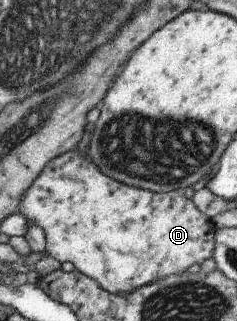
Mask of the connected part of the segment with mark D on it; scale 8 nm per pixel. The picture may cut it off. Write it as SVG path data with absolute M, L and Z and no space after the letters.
M78 147L73 150L64 152L63 154L53 157L41 169L37 178L20 194L19 202L16 210L19 211L28 223L34 222L41 230L45 239L44 252L61 262L71 262L75 271L83 273L85 276L92 278L98 282L107 292L113 294L130 293L137 287L143 286L148 282L154 281L156 278L163 278L167 275L180 275L184 273L189 266L193 264L201 264L203 260L212 256L214 249L214 232L217 230L211 219L205 217L203 213L197 210L191 199L183 197L181 191L167 191L164 193L154 193L145 189L135 188L122 182L116 181L114 178L103 174L103 171L95 166L84 154L83 148Z

